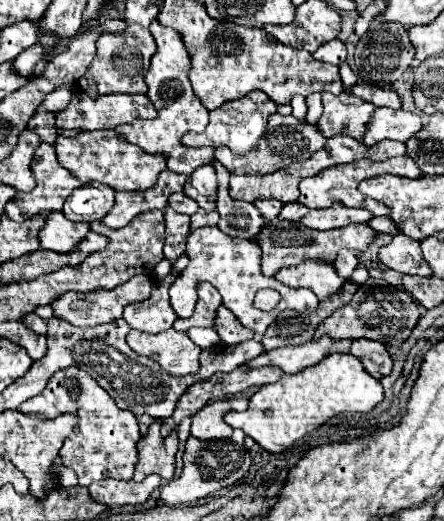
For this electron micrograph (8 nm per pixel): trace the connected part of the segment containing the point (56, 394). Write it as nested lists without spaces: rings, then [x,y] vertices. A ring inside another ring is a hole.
[[[71,366],[55,372],[45,390],[19,406],[21,412],[37,412],[45,418],[55,418],[63,412],[73,412],[81,418],[79,422],[79,436],[69,436],[63,442],[63,464],[77,474],[79,486],[91,486],[103,478],[119,478],[129,480],[133,478],[135,464],[137,464],[137,440],[139,440],[139,422],[137,418],[117,408],[113,398],[91,378],[87,372]]]

